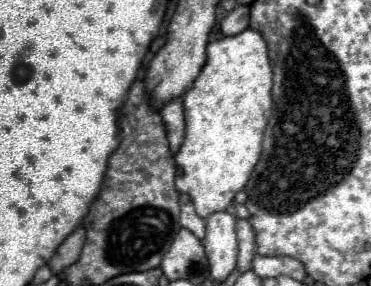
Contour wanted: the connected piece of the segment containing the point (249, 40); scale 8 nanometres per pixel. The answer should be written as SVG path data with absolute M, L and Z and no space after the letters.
M248 27L238 35L216 39L208 43L206 53L206 65L202 67L192 89L182 97L182 107L186 115L186 139L178 155L174 157L178 165L176 189L192 197L196 213L204 219L216 211L226 211L234 201L234 195L246 187L252 169L260 159L264 129L272 113L272 67L268 45L260 31Z

